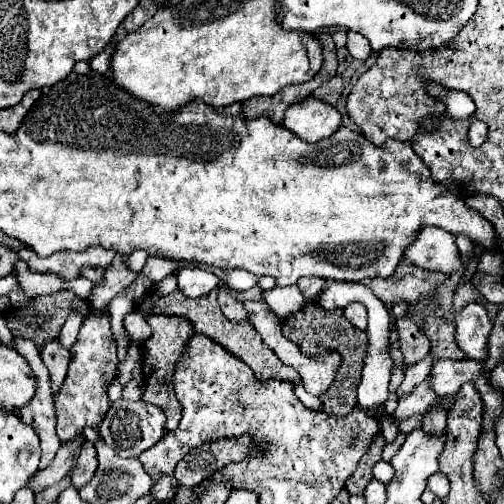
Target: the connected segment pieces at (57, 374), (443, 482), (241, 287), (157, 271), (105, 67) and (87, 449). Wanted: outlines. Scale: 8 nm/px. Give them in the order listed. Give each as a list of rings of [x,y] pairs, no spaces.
[[[51,341],[43,347],[41,351],[43,363],[47,363],[47,369],[51,373],[51,383],[53,383],[53,395],[57,395],[57,391],[61,389],[65,375],[67,375],[67,367],[69,367],[69,349],[63,347],[59,341]]]
[[[437,471],[435,475],[431,475],[431,479],[427,479],[427,491],[433,491],[439,499],[445,499],[447,497],[447,491],[449,491],[449,483],[447,483],[447,477]]]
[[[231,269],[231,271],[223,271],[223,277],[221,281],[237,291],[245,291],[245,289],[251,289],[259,279],[255,275],[251,275],[249,271],[243,271],[243,269]]]
[[[149,257],[145,267],[143,267],[143,273],[151,279],[151,281],[161,281],[163,277],[169,277],[177,271],[177,263],[171,261],[171,259],[159,259],[159,257]]]
[[[109,45],[105,51],[101,51],[97,57],[93,57],[89,61],[91,69],[97,71],[97,73],[107,73],[109,71],[109,59],[111,59],[111,53],[113,53],[113,45]]]
[[[83,439],[83,447],[79,449],[79,455],[77,455],[77,465],[73,469],[73,475],[71,475],[71,483],[79,489],[83,487],[85,483],[89,483],[89,479],[93,477],[97,469],[97,453],[95,453],[95,445],[87,439]]]

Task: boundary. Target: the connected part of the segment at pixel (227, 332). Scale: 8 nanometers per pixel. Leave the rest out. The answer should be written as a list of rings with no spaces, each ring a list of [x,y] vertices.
[[[149,289],[141,299],[139,299],[139,309],[141,313],[149,315],[149,313],[169,313],[169,315],[183,315],[187,317],[195,331],[201,333],[201,335],[207,335],[211,339],[215,339],[217,343],[221,343],[223,347],[227,347],[227,351],[231,351],[233,355],[237,355],[239,359],[243,359],[255,373],[255,379],[259,379],[259,383],[265,383],[269,379],[283,379],[283,381],[289,381],[293,385],[299,385],[301,379],[299,379],[299,373],[293,369],[293,367],[287,367],[285,363],[279,361],[279,357],[259,339],[259,333],[253,329],[251,323],[243,323],[243,325],[237,325],[233,321],[229,321],[221,309],[219,309],[219,303],[217,303],[217,289],[213,289],[209,295],[203,295],[199,299],[191,299],[191,297],[185,297],[179,289],[161,297],[157,295],[153,289]]]

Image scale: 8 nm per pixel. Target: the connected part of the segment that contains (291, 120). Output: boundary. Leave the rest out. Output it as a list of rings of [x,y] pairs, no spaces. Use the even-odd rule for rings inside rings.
[[[307,97],[285,111],[283,127],[309,143],[317,143],[341,127],[341,113],[315,97]]]

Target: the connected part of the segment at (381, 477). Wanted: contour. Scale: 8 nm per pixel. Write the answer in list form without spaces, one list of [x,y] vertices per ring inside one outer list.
[[[379,461],[375,467],[373,467],[373,477],[381,483],[389,483],[393,477],[395,477],[395,469],[391,467],[389,461]]]

